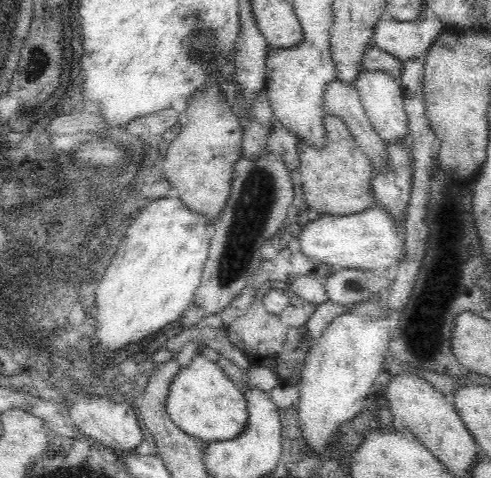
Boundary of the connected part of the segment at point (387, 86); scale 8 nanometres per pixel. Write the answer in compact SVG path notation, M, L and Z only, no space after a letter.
M365 70L358 73L352 85L359 92L359 99L374 132L377 132L386 144L396 141L404 141L409 144L411 140L409 120L403 107L403 92L399 81L382 71Z

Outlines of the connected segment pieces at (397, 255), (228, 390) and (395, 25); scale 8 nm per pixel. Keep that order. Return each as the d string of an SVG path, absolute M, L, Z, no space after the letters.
M381 206L346 216L319 215L317 219L304 224L298 242L304 256L330 264L335 269L375 271L378 268L398 267L400 260L406 256L406 234L402 222L395 222Z
M198 348L193 360L182 366L172 384L166 401L170 420L187 435L202 444L214 440L233 439L243 431L248 420L247 402L230 377L217 365L206 359Z
M428 12L422 22L417 21L397 21L378 19L373 28L374 46L380 50L394 55L401 61L411 58L423 58L429 51L430 46L434 44L434 40L438 40L437 36L446 27L434 13Z

